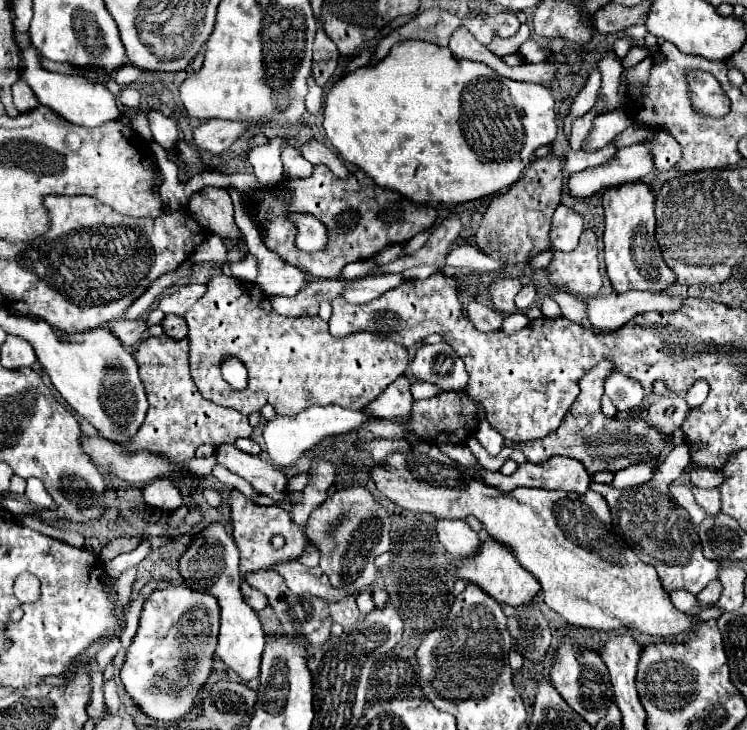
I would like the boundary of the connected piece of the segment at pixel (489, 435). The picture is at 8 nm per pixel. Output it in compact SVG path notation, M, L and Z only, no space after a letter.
M483 414L483 428L479 428L477 430L477 434L475 434L475 438L487 448L487 452L489 454L499 454L499 450L503 448L503 438L487 424L487 420L485 420L485 414Z

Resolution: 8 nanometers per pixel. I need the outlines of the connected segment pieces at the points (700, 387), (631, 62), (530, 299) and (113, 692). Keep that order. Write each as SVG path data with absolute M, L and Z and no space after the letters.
M697 380L697 382L691 386L691 390L687 392L687 396L685 396L685 398L687 398L689 406L697 408L697 406L701 406L701 404L705 402L707 394L709 394L709 384L707 384L705 380Z
M633 46L633 48L627 52L627 56L621 60L621 64L623 64L623 68L633 68L633 66L637 66L643 58L649 58L649 56L651 56L651 50L649 50L649 48Z
M527 284L527 286L523 286L523 288L519 290L519 294L515 296L515 306L517 306L521 312L525 312L525 310L529 310L529 308L533 306L533 302L535 302L535 286L533 284Z
M115 678L105 682L105 706L107 706L107 710L111 714L117 714L117 710L121 706L121 702L119 702L119 686L117 686Z

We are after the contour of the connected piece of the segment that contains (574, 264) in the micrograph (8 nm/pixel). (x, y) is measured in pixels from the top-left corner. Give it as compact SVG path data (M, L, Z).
M593 230L583 232L573 254L563 254L555 250L551 252L555 254L553 262L549 264L549 280L553 284L583 298L593 298L599 294L603 282L597 260L597 238Z

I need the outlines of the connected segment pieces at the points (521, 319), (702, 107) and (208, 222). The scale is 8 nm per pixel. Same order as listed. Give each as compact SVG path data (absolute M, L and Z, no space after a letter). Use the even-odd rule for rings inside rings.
M515 312L504 319L500 330L506 334L514 334L515 332L522 330L529 322L526 315L521 312Z
M687 70L687 86L691 96L691 106L699 114L707 114L711 118L721 118L729 114L729 98L721 90L719 80L703 70Z
M205 188L189 202L191 216L211 234L229 240L241 240L241 232L233 220L233 202L223 188Z

